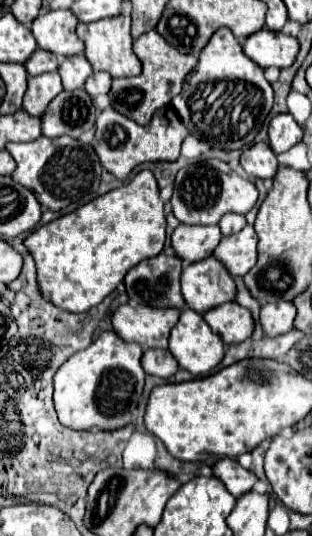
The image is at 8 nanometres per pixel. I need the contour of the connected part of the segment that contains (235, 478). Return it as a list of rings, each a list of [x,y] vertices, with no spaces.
[[[218,460],[214,466],[212,466],[212,472],[214,476],[226,484],[226,490],[238,498],[240,494],[252,490],[254,482],[256,482],[256,476],[242,468],[236,460]]]

